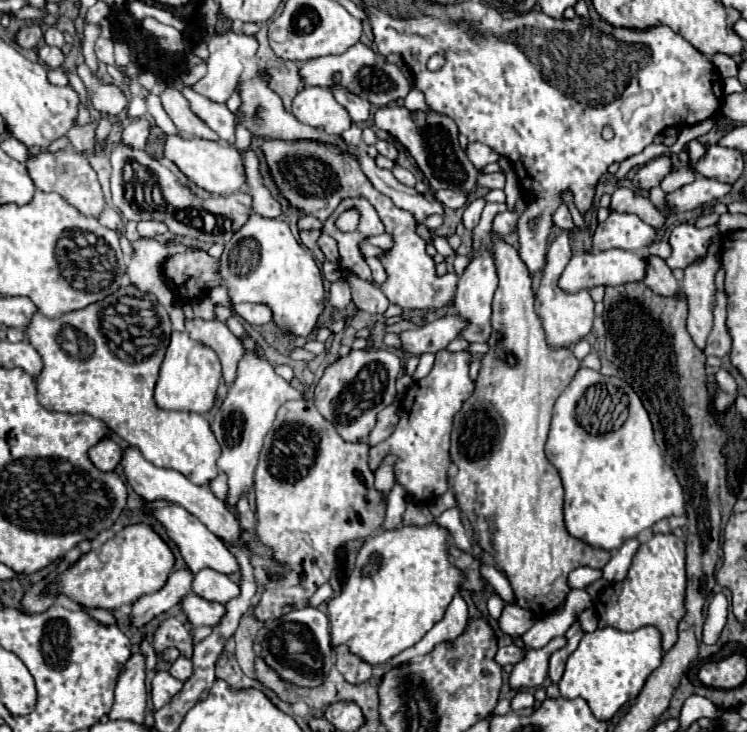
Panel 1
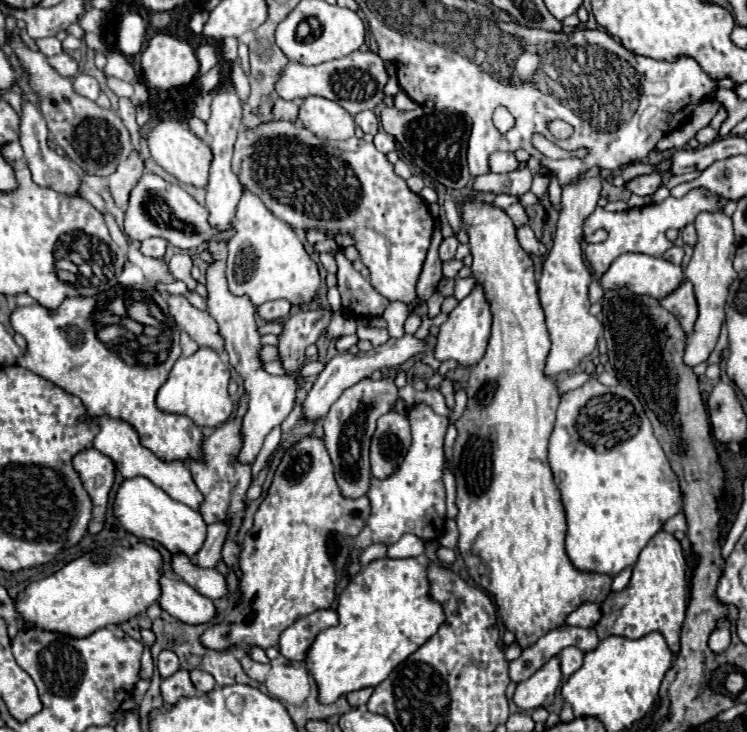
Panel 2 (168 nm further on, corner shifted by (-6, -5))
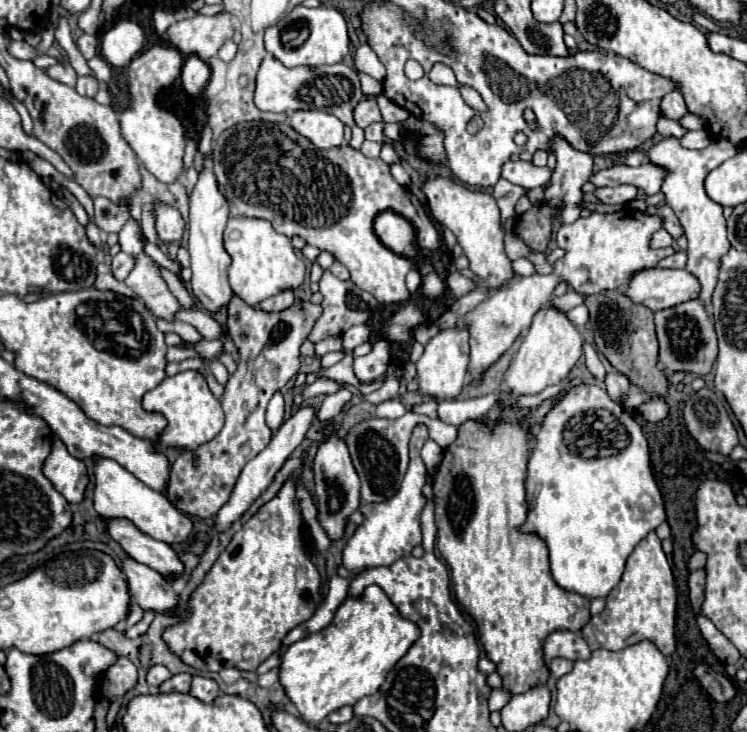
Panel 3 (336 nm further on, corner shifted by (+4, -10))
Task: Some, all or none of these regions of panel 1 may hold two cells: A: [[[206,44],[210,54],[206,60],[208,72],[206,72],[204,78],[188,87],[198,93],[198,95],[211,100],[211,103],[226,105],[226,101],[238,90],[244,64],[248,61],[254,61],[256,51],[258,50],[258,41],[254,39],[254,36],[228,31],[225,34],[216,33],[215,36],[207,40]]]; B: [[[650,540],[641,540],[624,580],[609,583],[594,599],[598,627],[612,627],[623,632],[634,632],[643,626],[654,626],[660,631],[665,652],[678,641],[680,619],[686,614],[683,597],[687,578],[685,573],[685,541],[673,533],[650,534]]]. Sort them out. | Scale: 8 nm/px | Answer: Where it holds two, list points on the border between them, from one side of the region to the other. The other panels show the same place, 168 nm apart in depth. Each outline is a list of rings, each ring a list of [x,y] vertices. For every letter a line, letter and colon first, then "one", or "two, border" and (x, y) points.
A: one
B: one

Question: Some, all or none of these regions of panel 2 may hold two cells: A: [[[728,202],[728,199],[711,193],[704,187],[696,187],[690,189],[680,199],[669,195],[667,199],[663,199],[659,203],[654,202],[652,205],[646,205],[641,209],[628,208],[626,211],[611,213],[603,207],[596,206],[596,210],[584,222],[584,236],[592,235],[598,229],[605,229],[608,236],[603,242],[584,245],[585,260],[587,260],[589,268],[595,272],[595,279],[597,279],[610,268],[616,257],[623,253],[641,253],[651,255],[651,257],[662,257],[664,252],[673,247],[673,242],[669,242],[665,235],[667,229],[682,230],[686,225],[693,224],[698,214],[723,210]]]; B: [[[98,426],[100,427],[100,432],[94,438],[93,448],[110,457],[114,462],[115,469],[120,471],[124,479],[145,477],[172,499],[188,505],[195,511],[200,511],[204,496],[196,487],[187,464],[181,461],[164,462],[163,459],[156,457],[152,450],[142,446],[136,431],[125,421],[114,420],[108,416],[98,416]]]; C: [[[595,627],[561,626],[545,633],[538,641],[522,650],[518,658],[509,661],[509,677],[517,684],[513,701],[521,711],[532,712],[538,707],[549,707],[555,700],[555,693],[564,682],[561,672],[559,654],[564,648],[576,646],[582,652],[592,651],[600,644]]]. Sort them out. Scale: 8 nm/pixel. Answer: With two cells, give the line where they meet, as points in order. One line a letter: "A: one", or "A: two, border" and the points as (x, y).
A: one
B: one
C: two, border (558, 656), (552, 656), (530, 676), (517, 684)

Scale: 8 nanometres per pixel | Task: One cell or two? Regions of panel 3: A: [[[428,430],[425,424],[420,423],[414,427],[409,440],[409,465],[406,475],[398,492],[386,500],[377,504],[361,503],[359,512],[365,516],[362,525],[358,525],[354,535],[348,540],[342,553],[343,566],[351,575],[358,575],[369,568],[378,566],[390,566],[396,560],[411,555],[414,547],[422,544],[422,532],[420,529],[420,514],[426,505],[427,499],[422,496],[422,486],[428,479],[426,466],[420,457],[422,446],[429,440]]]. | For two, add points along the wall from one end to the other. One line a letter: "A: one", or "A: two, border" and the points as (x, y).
A: one

